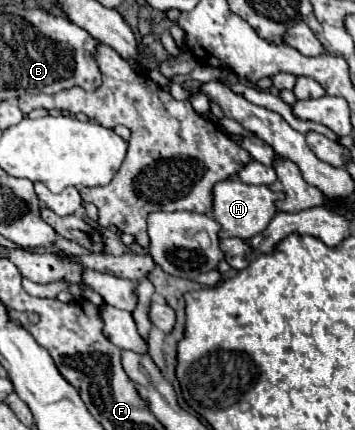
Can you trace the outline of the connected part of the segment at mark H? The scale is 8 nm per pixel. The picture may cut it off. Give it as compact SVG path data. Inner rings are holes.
M221 181L213 187L213 215L221 225L221 237L251 239L259 235L277 213L275 201L279 199L267 185L249 185L243 181Z

